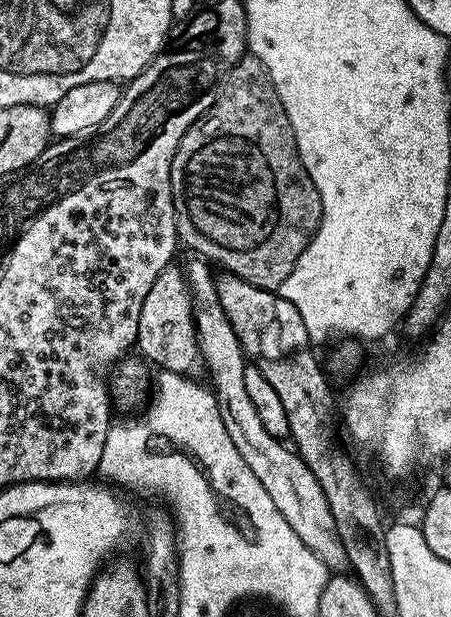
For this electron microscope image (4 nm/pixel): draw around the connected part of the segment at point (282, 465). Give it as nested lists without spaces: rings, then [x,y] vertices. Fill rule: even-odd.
[[[193,257],[189,268],[183,274],[193,300],[193,322],[197,324],[197,350],[203,360],[203,367],[209,370],[213,378],[211,390],[215,396],[215,415],[223,421],[223,429],[227,429],[227,437],[231,437],[235,449],[239,449],[239,457],[247,461],[247,469],[259,477],[259,485],[267,489],[271,502],[283,513],[283,521],[295,529],[299,541],[319,557],[325,570],[330,573],[349,571],[347,549],[343,549],[343,541],[339,541],[339,533],[335,529],[335,517],[331,517],[331,505],[327,505],[327,497],[311,469],[302,461],[292,446],[282,440],[271,437],[259,421],[259,413],[255,404],[249,400],[247,388],[243,386],[243,373],[247,366],[241,343],[235,337],[231,325],[227,321],[227,313],[219,305],[217,285],[210,264],[200,257]]]

